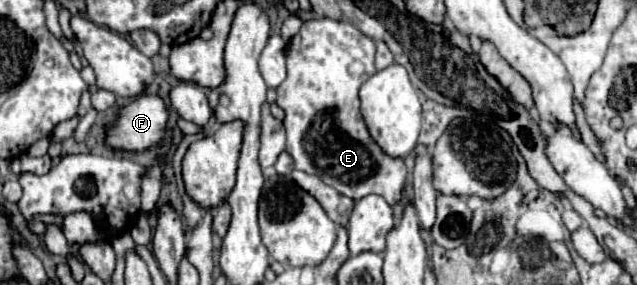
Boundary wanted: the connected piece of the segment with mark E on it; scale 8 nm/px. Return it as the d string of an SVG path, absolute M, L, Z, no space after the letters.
M316 17L302 23L298 35L288 45L288 77L276 89L276 103L286 111L286 151L294 157L296 169L318 175L326 185L334 187L338 193L350 199L362 199L366 195L382 195L390 205L402 199L402 189L406 181L406 165L402 157L386 155L370 137L366 123L360 113L358 89L360 85L376 73L374 67L376 45L364 33L360 33L352 23L334 21L328 17Z

